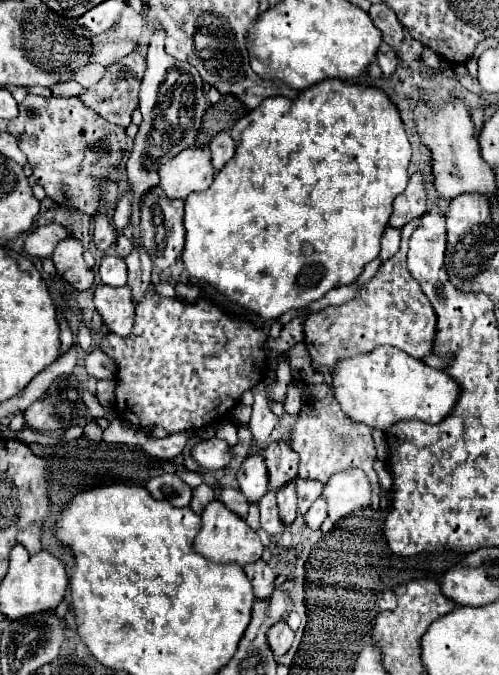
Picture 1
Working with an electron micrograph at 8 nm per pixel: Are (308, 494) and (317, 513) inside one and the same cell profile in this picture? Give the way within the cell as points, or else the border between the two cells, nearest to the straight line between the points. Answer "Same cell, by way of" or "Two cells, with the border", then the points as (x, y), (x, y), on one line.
Two cells, with the border (304, 515), (307, 513), (307, 510), (309, 510), (309, 508), (315, 503), (315, 500), (318, 500), (322, 495)

